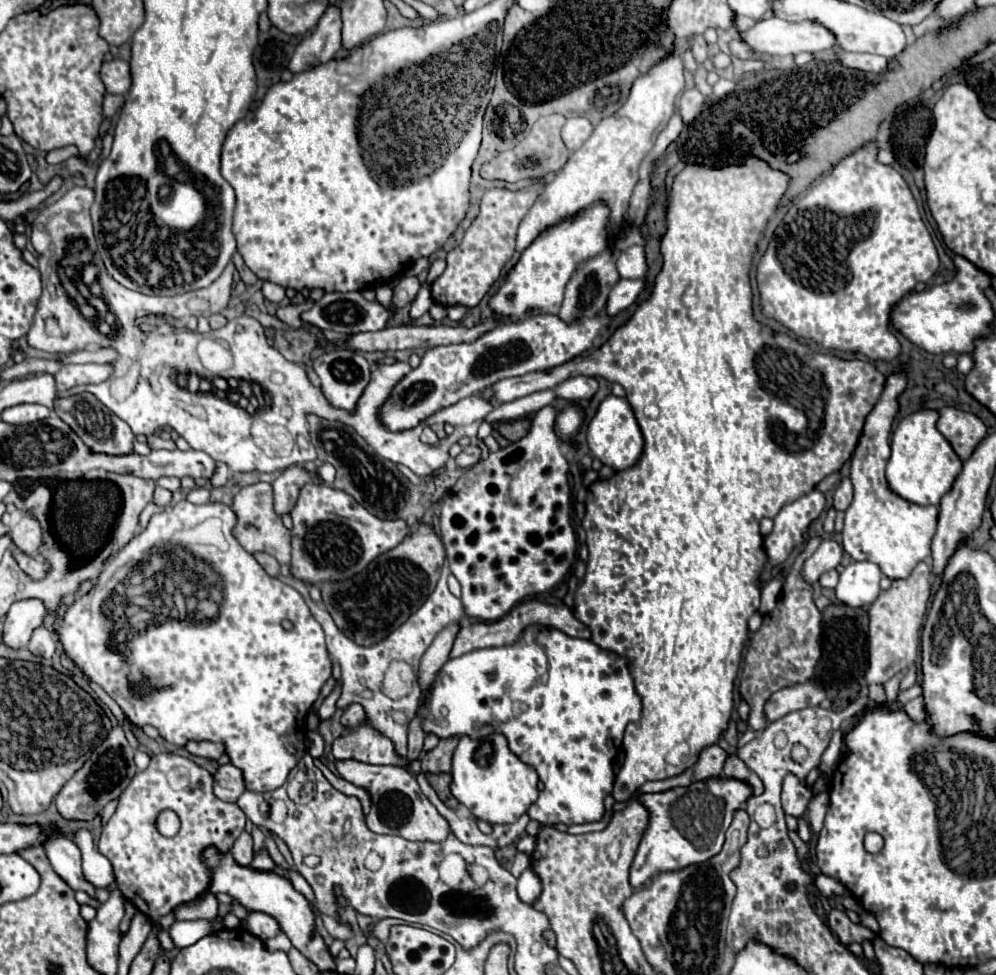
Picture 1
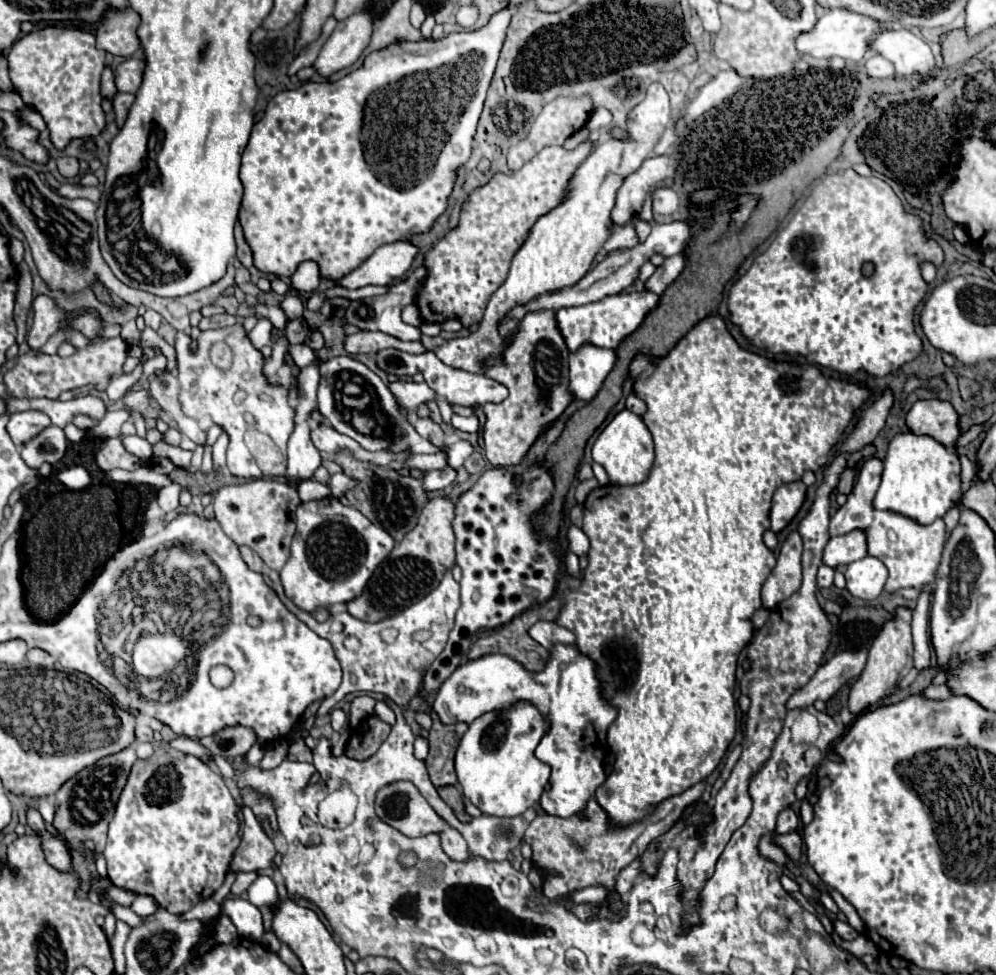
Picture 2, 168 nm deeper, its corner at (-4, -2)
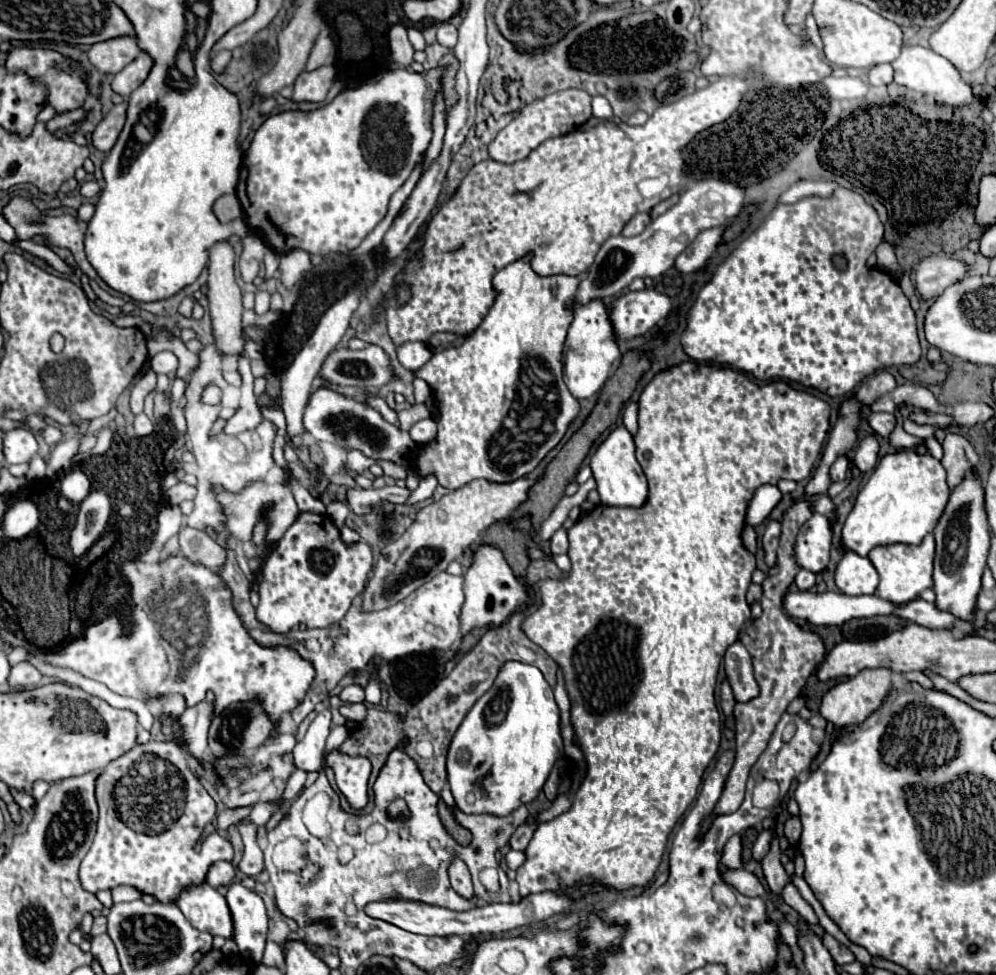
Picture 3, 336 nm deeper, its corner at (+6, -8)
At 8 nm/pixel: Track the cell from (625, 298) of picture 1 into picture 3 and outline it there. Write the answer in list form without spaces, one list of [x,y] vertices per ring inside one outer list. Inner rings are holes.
[[[721,226],[701,232],[701,234],[687,246],[687,250],[675,258],[673,268],[675,268],[677,272],[681,272],[681,274],[691,274],[691,272],[699,270],[699,268],[711,258],[713,250],[715,250],[715,246],[717,246],[717,242],[719,242],[719,238],[721,238],[721,232],[723,232]]]

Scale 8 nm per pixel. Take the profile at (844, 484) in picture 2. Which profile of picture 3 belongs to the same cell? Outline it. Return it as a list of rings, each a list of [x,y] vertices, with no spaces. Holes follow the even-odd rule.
[[[845,456],[837,458],[835,464],[833,464],[831,470],[829,470],[831,482],[841,482],[841,480],[845,480],[845,476],[847,476],[847,466],[849,466],[849,460],[847,460]]]

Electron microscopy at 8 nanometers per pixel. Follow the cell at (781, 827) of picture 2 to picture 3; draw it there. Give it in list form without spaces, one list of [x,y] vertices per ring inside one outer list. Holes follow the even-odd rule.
[[[763,830],[763,832],[757,836],[757,842],[755,842],[755,846],[753,846],[753,856],[755,856],[755,860],[761,860],[761,858],[769,852],[773,838],[775,838],[775,830]]]

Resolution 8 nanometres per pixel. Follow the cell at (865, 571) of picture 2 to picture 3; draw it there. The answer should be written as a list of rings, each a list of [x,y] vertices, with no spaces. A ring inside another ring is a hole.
[[[847,552],[835,568],[835,584],[843,594],[873,594],[879,584],[879,574],[869,558]]]

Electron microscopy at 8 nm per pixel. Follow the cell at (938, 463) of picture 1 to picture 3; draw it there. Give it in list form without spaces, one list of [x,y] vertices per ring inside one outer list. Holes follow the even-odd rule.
[[[911,448],[885,454],[877,462],[845,520],[841,544],[859,556],[867,556],[871,548],[881,544],[919,544],[927,532],[933,532],[947,500],[949,486],[945,482],[943,464],[931,454],[921,456]]]

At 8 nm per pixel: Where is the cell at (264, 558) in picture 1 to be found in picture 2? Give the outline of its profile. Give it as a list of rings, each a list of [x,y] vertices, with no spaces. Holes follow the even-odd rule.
[[[239,546],[239,552],[241,552],[241,558],[245,560],[245,564],[253,570],[253,572],[261,572],[263,570],[263,562],[261,562],[261,558],[257,558],[257,554],[253,552],[253,550],[249,550],[247,546]]]

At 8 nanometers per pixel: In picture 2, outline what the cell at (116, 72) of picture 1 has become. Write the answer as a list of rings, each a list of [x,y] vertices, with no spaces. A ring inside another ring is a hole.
[[[141,50],[131,58],[127,58],[123,64],[119,64],[115,70],[115,84],[119,92],[135,94],[143,82],[143,70],[145,70],[145,56]]]

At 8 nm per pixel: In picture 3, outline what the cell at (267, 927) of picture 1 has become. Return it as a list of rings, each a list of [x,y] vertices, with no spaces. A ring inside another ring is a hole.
[[[207,882],[181,892],[175,904],[197,930],[231,938],[231,910],[227,908],[227,900]]]

